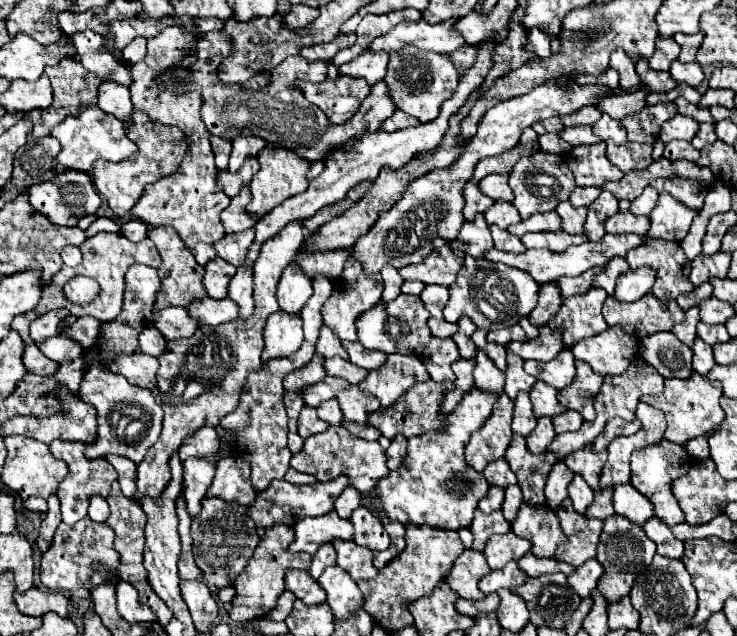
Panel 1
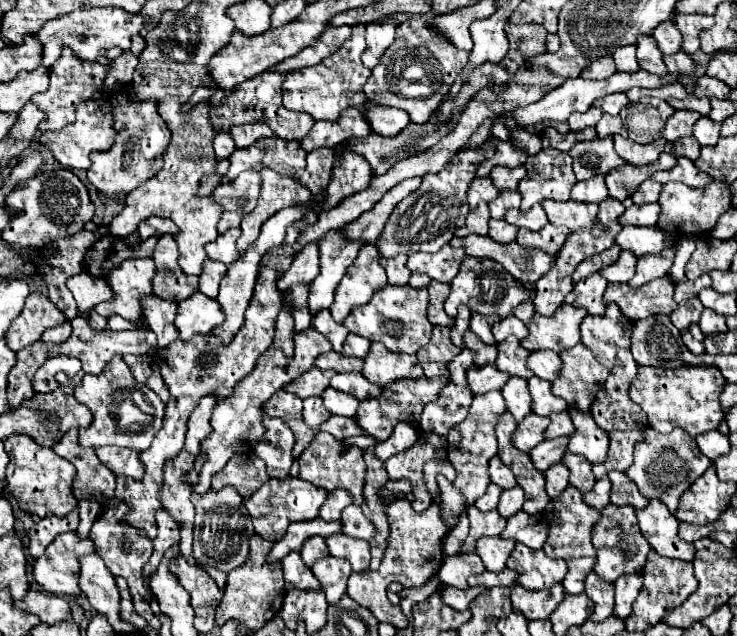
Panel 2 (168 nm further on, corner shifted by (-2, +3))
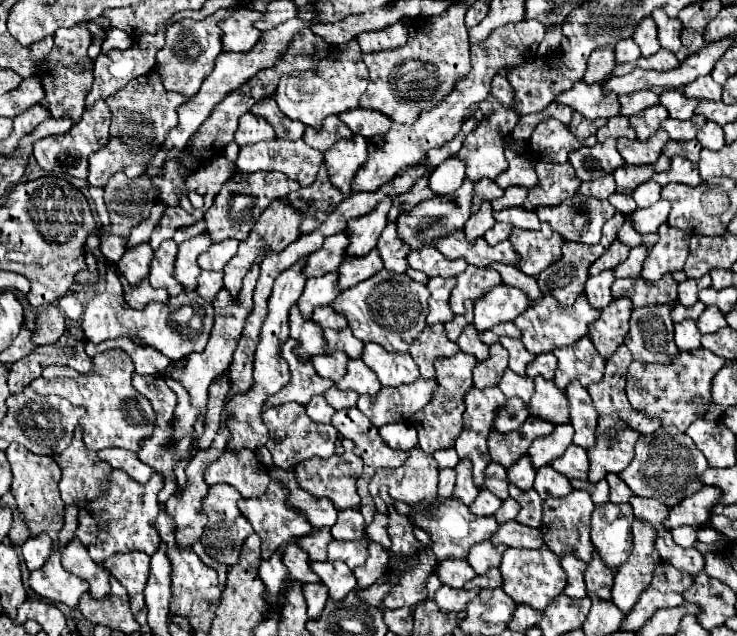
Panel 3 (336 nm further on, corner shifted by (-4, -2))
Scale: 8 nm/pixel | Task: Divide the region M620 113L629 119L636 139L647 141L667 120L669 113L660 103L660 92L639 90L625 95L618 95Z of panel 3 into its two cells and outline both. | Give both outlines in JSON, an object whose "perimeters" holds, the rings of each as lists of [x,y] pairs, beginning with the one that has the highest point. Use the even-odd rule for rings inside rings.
{"perimeters":[[[[639,90],[625,95],[618,95],[620,113],[622,116],[633,116],[649,106],[660,103],[660,92],[652,90]]],[[[656,103],[655,106],[649,106],[638,114],[628,117],[630,126],[636,133],[636,139],[640,141],[647,141],[654,136],[667,118],[670,118],[669,113],[661,103]]]]}

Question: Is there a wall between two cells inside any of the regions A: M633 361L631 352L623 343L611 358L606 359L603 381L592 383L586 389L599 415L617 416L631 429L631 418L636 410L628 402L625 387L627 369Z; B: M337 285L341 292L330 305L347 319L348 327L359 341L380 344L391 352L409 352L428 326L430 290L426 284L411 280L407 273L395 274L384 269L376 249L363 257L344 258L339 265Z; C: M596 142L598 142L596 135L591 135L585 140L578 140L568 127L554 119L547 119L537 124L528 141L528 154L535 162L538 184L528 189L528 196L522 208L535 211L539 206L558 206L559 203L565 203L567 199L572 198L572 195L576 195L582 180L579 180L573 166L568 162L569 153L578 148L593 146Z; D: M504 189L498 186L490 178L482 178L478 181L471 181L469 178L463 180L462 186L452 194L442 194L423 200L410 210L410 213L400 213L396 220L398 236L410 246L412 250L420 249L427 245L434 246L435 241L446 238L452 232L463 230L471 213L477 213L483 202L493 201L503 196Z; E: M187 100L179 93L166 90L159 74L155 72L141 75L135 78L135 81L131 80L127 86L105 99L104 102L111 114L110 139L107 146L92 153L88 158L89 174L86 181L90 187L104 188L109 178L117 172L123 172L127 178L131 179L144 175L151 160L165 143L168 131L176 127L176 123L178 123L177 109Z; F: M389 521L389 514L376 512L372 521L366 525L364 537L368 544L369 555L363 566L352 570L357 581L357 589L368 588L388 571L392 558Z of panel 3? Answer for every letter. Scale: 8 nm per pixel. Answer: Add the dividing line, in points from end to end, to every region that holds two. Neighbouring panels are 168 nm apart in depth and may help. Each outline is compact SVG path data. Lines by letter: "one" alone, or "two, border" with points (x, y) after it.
A: one
B: two, border (384, 269), (362, 280), (341, 292)
C: two, border (567, 161), (537, 160), (535, 162)
D: two, border (475, 181), (470, 206), (472, 212)
E: one
F: two, border (366, 533), (368, 537), (390, 553)

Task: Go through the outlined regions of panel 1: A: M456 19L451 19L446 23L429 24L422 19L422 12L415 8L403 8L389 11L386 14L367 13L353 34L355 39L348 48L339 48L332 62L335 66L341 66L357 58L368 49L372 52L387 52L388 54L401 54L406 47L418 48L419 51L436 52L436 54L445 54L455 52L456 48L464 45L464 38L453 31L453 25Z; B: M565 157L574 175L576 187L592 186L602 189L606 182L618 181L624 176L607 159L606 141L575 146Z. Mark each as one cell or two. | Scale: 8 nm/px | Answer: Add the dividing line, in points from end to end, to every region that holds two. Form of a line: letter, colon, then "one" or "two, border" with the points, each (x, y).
A: two, border (421, 20), (403, 20), (397, 23), (387, 33), (377, 36), (367, 46), (368, 48)
B: one

